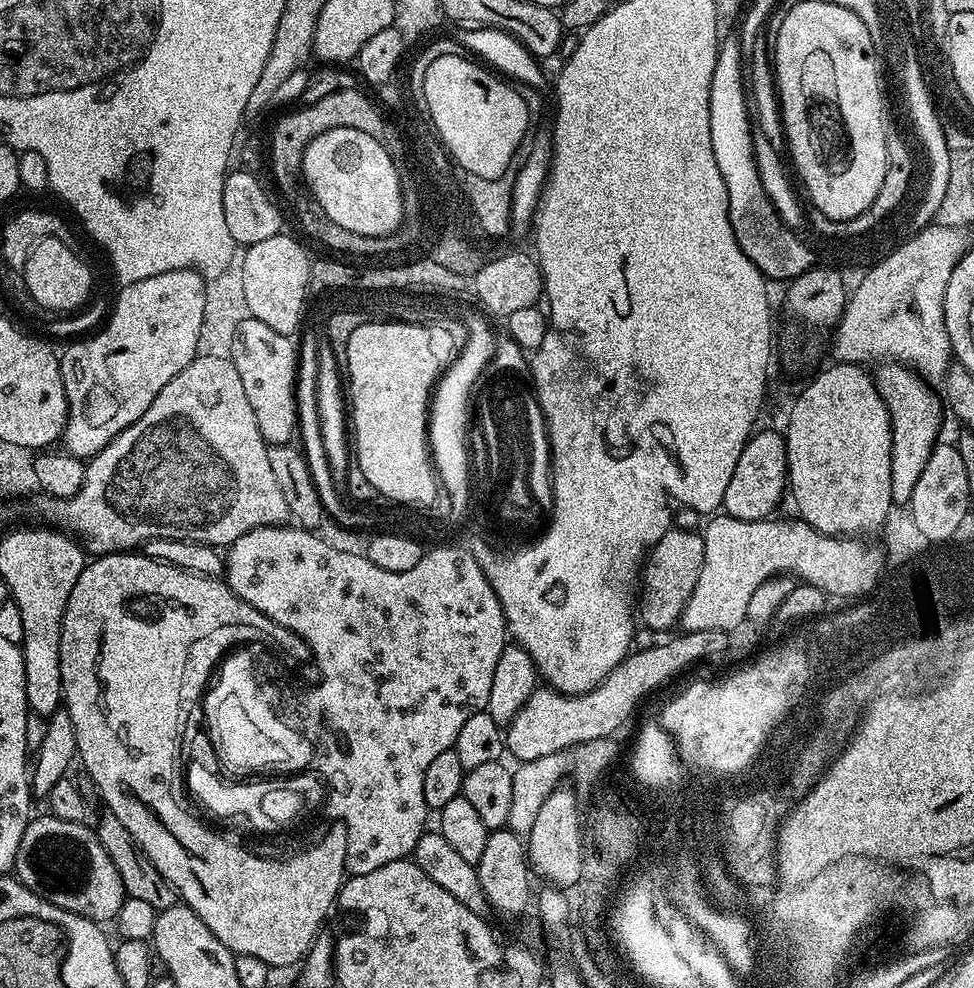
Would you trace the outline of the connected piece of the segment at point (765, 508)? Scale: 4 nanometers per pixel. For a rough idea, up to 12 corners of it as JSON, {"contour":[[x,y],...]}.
{"contour":[[753,431],[723,511],[767,520],[788,488],[788,441]]}

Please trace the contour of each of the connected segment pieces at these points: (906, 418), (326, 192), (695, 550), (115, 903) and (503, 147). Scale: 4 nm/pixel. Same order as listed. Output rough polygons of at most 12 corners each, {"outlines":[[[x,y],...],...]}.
{"outlines":[[[906,364],[874,372],[892,427],[890,494],[912,503],[942,400]],[[335,128],[303,148],[303,183],[338,226],[386,236],[403,218],[390,154]],[[669,529],[641,571],[639,621],[674,628],[697,585],[701,533]],[[95,829],[23,831],[16,878],[60,909],[113,921],[126,893]],[[458,54],[429,70],[430,115],[474,169],[508,164],[528,104]]]}

